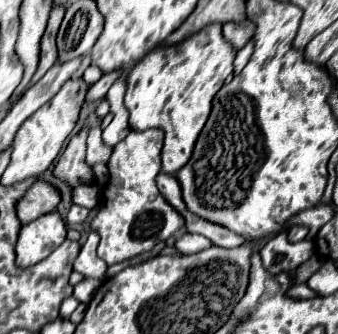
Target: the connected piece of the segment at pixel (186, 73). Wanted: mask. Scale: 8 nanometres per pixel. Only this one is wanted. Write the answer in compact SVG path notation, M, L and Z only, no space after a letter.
M208 25L176 45L158 45L128 75L124 105L130 111L130 127L164 131L162 171L176 175L190 159L196 137L210 115L212 97L234 69L234 57L236 51L222 37L220 25Z

